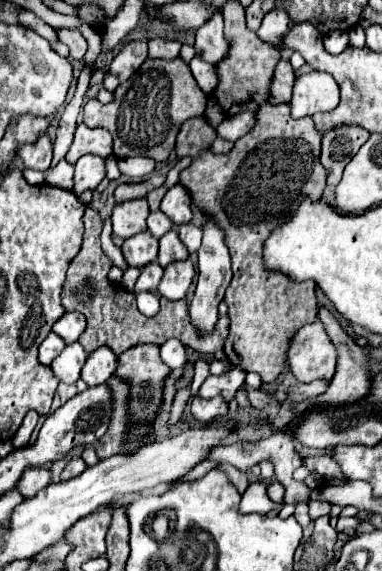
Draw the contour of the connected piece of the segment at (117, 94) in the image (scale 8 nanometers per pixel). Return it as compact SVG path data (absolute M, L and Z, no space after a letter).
M176 57L172 61L146 59L136 73L146 75L146 79L142 79L142 75L136 75L136 77L130 77L128 81L120 83L118 89L114 91L114 99L110 103L102 105L100 101L90 99L84 105L84 123L88 127L104 127L110 131L110 135L114 137L114 157L118 157L118 159L144 155L144 157L152 157L154 161L166 161L176 145L176 135L178 135L182 123L192 117L202 117L208 97L200 91L196 79L190 73L188 63L184 63L180 57Z

